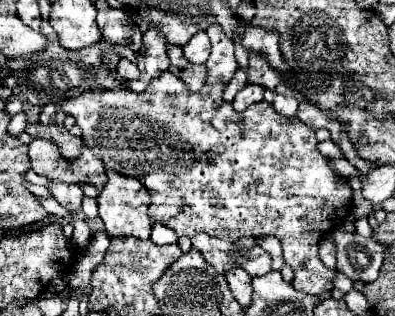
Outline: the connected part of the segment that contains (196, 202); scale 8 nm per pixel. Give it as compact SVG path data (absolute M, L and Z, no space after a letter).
M210 24L206 32L210 36L211 53L205 65L220 67L216 69L220 75L218 81L206 84L200 92L190 92L178 76L166 72L154 78L146 92L140 94L122 84L114 90L100 88L84 92L64 100L60 106L66 114L76 118L76 124L82 128L84 144L106 162L106 168L138 178L146 186L152 198L148 216L154 222L172 228L178 238L194 238L204 232L230 244L244 236L276 236L282 242L284 262L294 270L292 286L310 296L330 292L334 290L336 270L324 266L318 256L318 244L348 218L352 208L352 186L346 178L338 176L330 160L318 152L314 130L304 122L280 116L266 100L236 112L232 104L222 98L238 68L235 47L218 24Z

